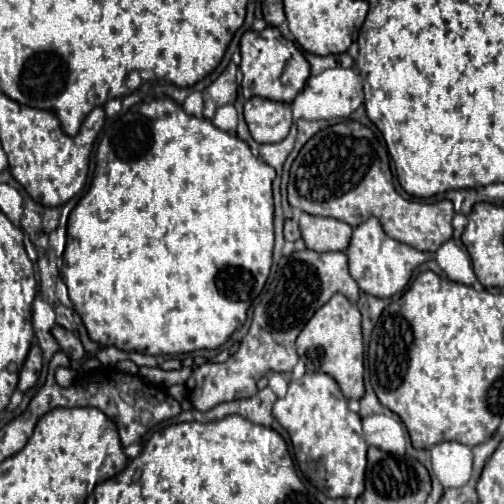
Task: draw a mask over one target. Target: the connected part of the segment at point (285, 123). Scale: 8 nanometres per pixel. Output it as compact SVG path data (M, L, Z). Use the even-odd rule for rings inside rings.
M252 96L244 104L244 118L252 138L258 144L278 142L288 136L292 126L292 106Z

